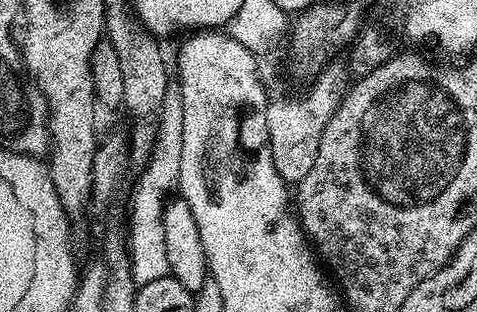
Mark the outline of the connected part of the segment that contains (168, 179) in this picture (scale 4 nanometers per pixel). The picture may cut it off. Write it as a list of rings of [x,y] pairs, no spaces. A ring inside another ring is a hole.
[[[177,84],[167,85],[162,106],[158,110],[158,131],[150,158],[141,167],[138,183],[130,194],[130,222],[126,243],[130,246],[130,267],[135,283],[151,282],[169,275],[168,252],[164,252],[164,208],[168,195],[177,187],[180,151],[184,149],[184,100]]]

